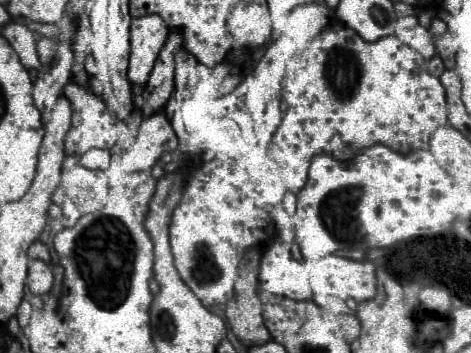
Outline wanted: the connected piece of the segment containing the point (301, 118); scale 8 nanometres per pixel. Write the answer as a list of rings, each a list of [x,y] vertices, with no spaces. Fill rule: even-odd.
[[[340,21],[330,23],[310,41],[298,67],[282,81],[282,101],[286,109],[272,139],[272,153],[282,167],[286,189],[292,193],[306,185],[308,165],[314,155],[324,153],[346,161],[356,155],[354,151],[376,143],[410,153],[426,149],[432,131],[448,123],[446,91],[428,73],[426,59],[418,51],[400,43],[396,35],[368,43]],[[354,71],[358,71],[358,77]]]

